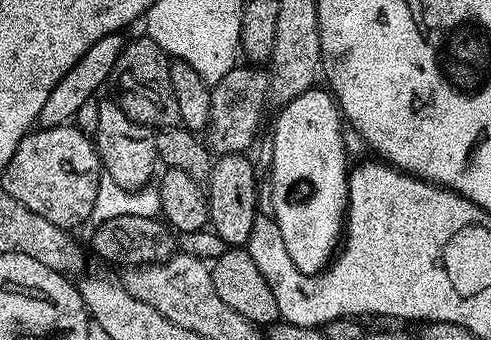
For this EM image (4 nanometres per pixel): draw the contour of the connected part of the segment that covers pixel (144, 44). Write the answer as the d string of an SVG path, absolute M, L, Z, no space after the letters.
M141 35L138 41L130 40L117 60L115 82L121 92L121 109L133 121L148 125L154 130L167 129L180 122L179 103L175 100L175 87L171 87L171 58L163 52L159 43Z

